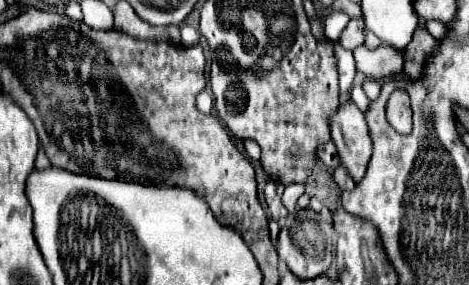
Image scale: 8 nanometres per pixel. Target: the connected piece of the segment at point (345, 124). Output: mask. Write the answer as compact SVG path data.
M355 103L339 105L331 117L331 141L337 147L341 165L347 169L351 179L359 183L371 157L371 139L363 111L359 111Z

